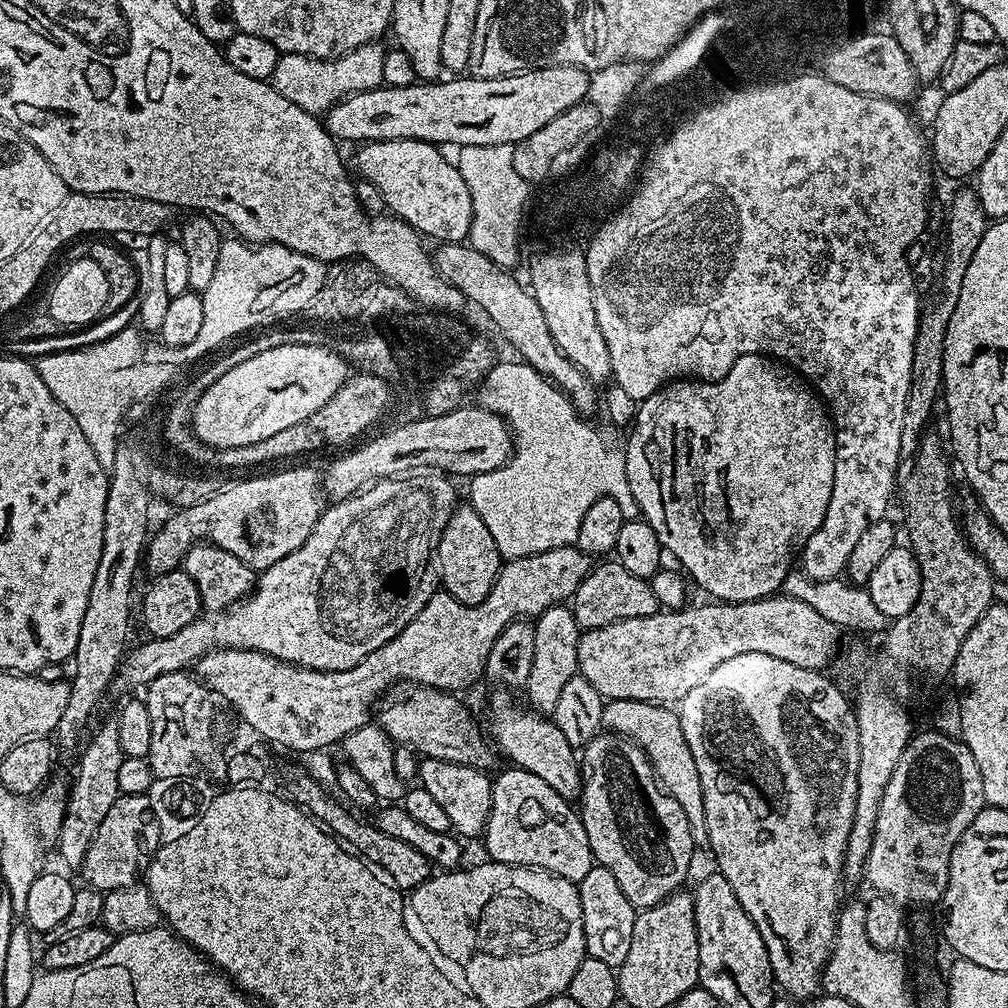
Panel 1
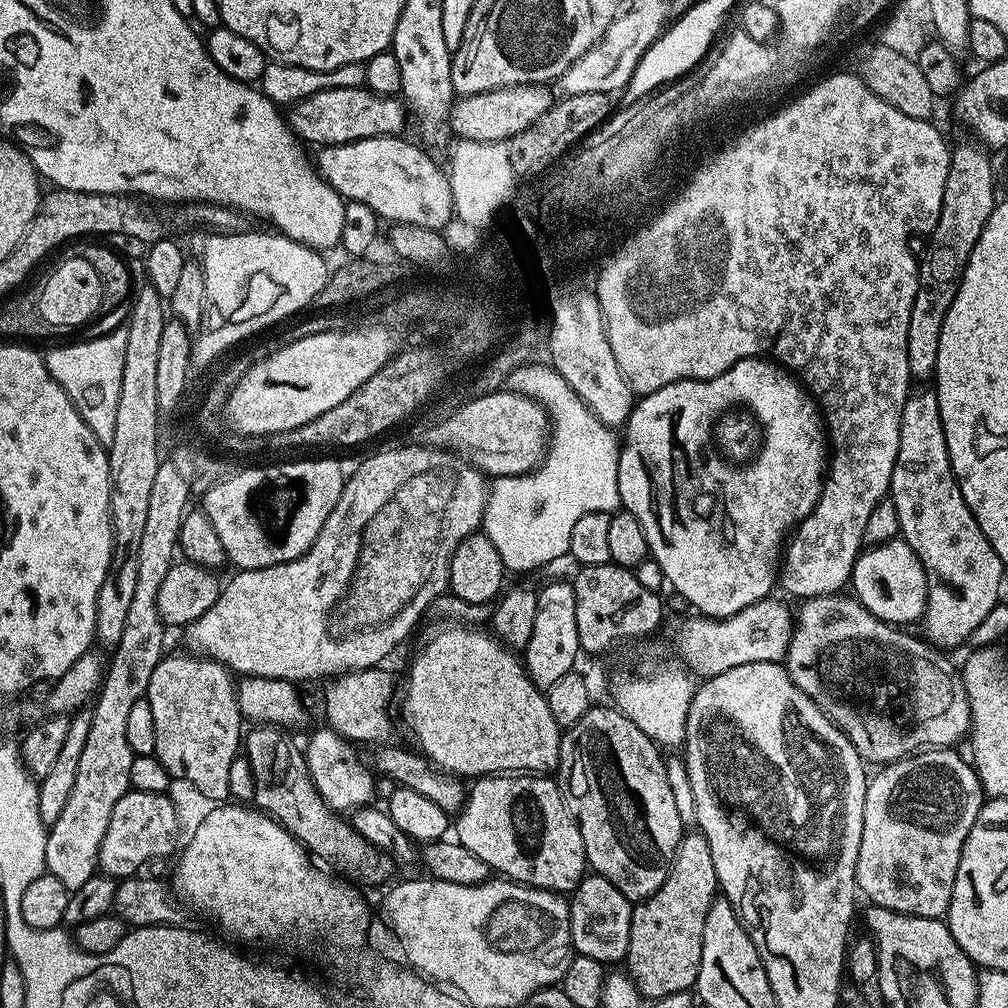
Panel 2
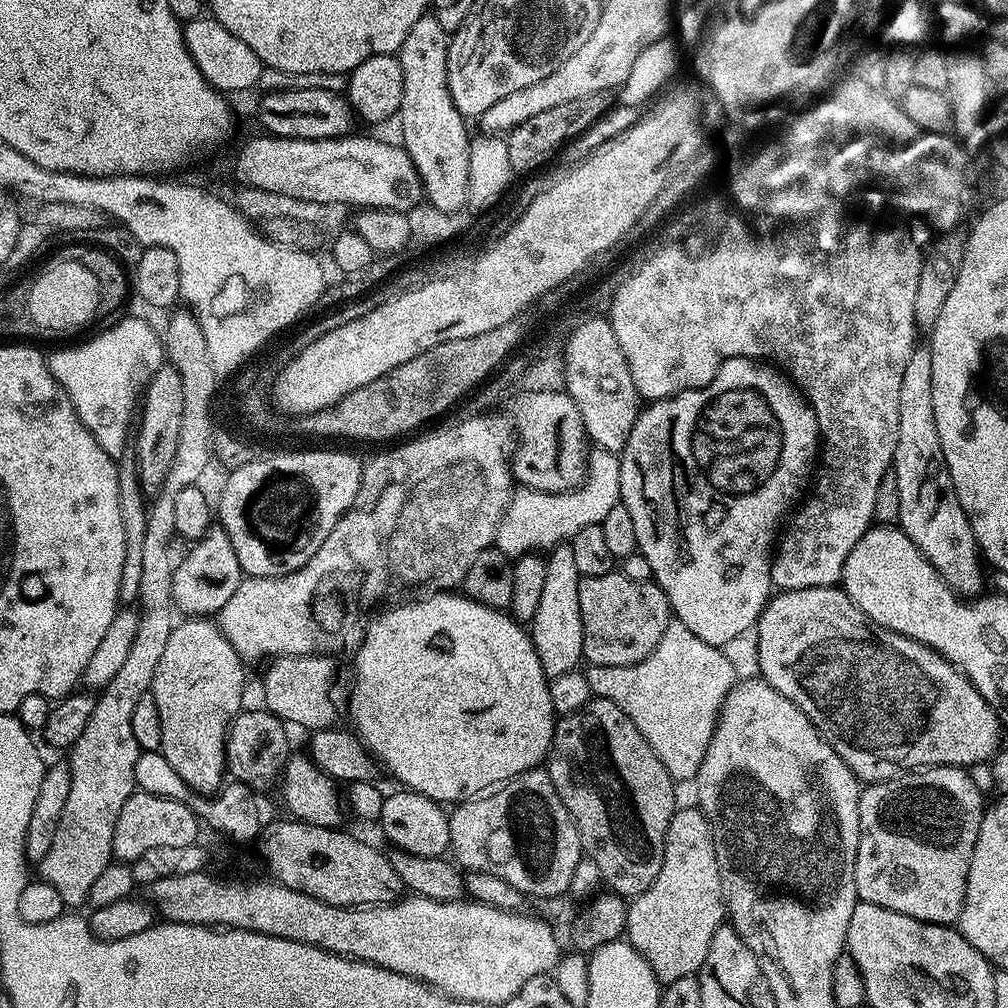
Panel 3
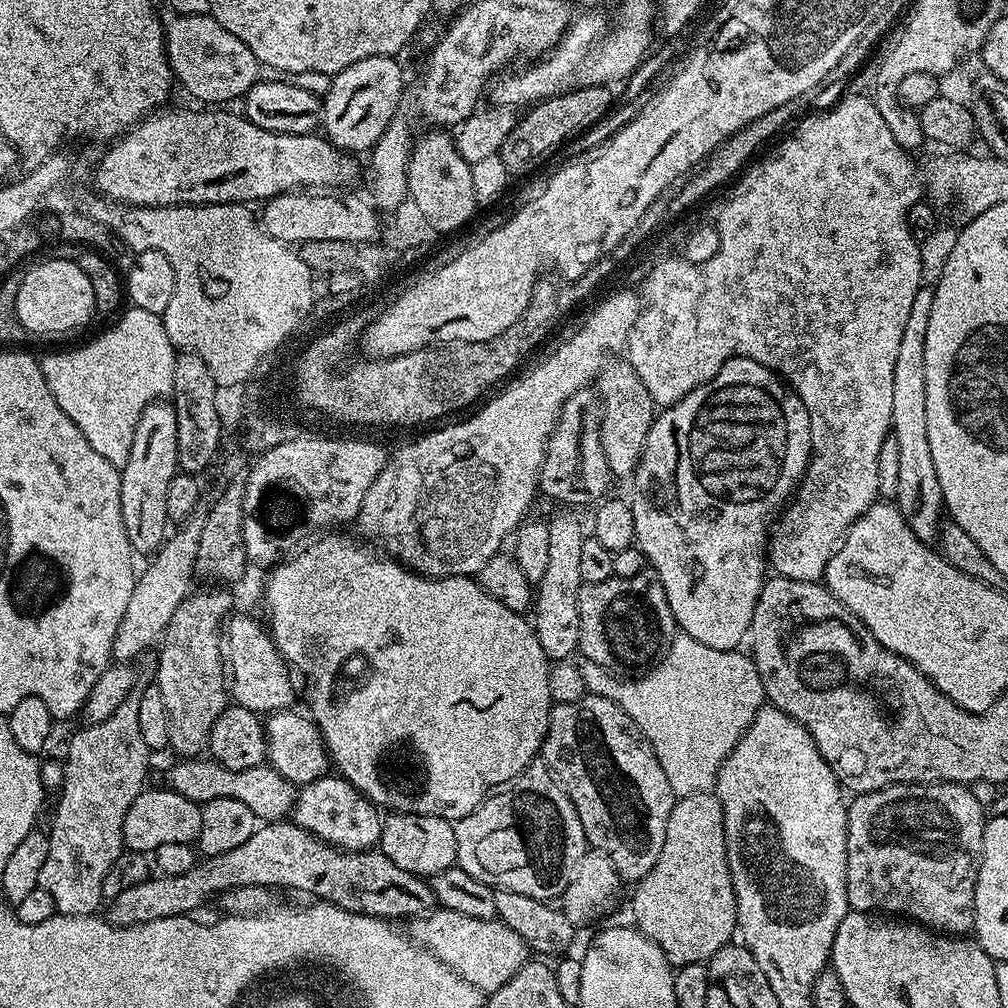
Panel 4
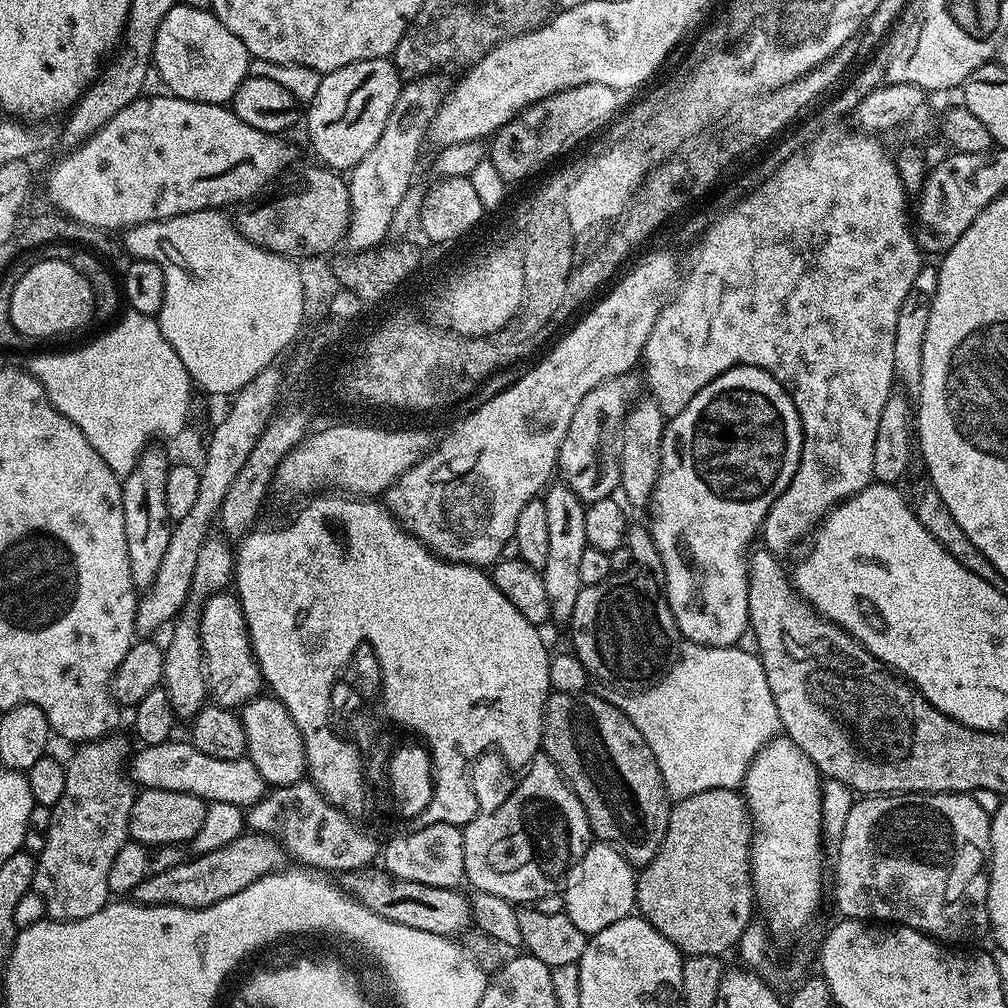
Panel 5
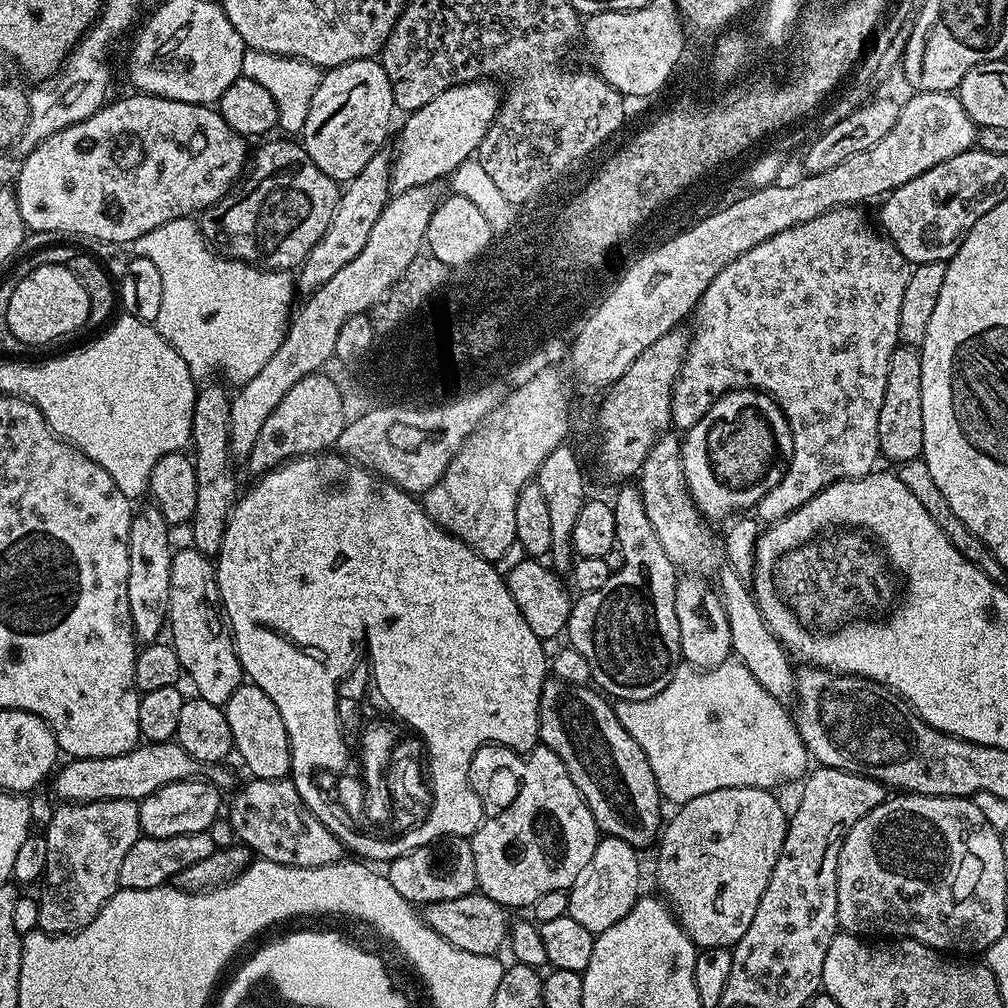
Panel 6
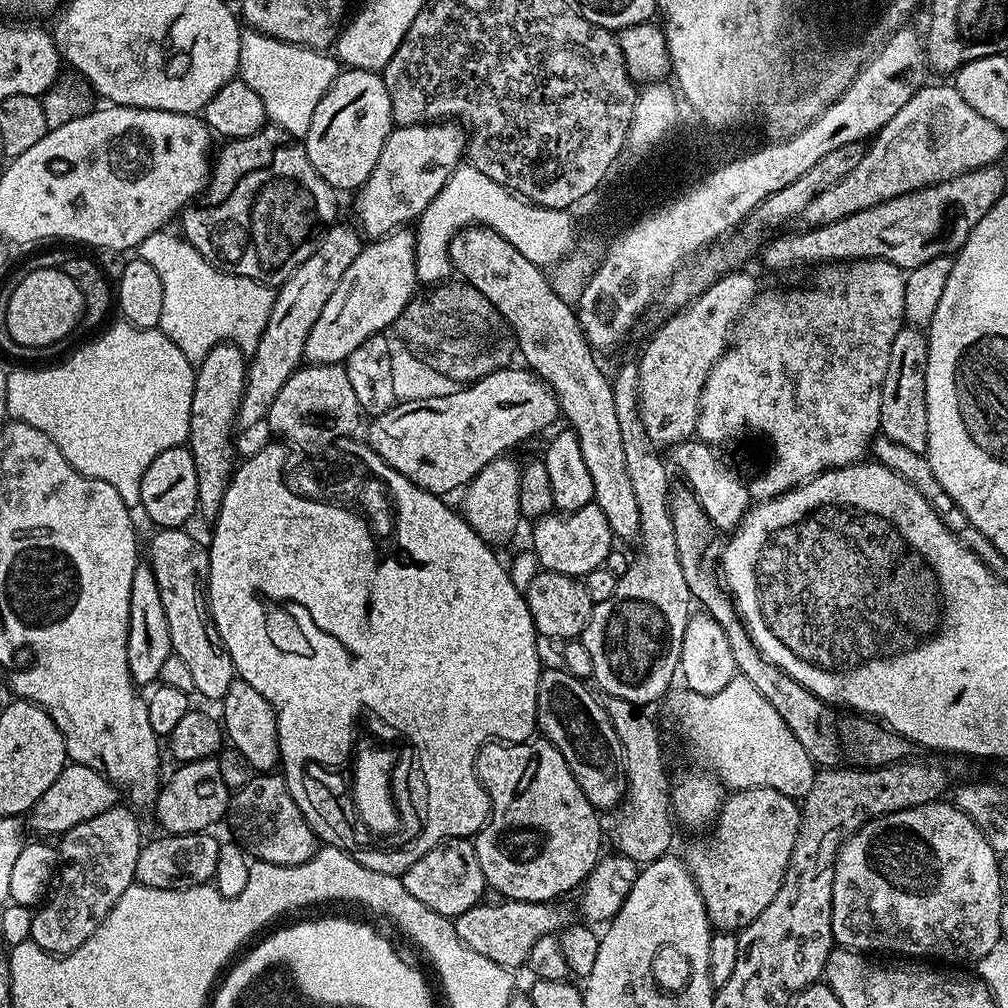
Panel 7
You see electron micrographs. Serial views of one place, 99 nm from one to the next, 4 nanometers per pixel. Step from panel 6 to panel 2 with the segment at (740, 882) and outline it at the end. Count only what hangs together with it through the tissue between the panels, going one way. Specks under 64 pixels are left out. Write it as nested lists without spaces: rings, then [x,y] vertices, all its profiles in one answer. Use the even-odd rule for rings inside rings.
[[[698,830],[685,831],[676,851],[676,861],[668,869],[666,882],[662,882],[662,886],[658,886],[654,894],[639,901],[632,909],[626,972],[635,982],[641,997],[653,1001],[666,998],[666,994],[695,989],[702,962],[702,930],[706,930],[706,914],[710,914],[710,906],[717,896],[718,885],[714,874],[714,858],[710,858],[710,842],[706,842],[706,838]]]

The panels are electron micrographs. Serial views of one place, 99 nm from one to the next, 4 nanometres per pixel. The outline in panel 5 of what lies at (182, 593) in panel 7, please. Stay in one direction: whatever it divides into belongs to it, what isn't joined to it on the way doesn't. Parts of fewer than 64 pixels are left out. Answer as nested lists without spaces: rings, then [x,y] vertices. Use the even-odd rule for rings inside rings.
[[[231,591],[215,592],[203,601],[200,610],[200,641],[208,694],[219,708],[239,710],[248,701],[261,695],[262,677],[256,655],[252,652],[246,618]]]

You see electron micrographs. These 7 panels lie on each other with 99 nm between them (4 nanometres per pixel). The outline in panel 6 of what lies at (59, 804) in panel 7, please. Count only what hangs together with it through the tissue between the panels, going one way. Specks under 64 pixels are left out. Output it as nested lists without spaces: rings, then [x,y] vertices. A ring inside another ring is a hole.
[[[144,742],[126,754],[114,758],[86,758],[85,760],[72,758],[67,763],[68,765],[64,769],[61,767],[55,773],[54,781],[56,780],[57,801],[70,804],[92,804],[95,800],[135,800],[139,802],[145,800],[150,794],[154,794],[154,790],[158,790],[162,786],[170,786],[170,782],[193,779],[198,771],[196,760],[190,758],[190,754],[186,754],[186,750],[182,750],[182,746],[175,742],[163,744]]]

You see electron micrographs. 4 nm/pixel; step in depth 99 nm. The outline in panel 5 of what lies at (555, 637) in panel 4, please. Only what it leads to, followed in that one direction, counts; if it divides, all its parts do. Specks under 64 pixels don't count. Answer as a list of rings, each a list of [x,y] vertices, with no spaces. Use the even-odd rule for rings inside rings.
[[[563,482],[553,483],[543,493],[542,499],[546,506],[548,533],[550,533],[550,555],[546,557],[546,566],[542,569],[546,598],[550,598],[551,619],[568,622],[574,614],[574,602],[578,602],[578,594],[582,587],[578,574],[578,570],[581,569],[582,554],[588,549],[584,513],[586,505],[578,498],[578,494],[574,494],[574,490],[570,490]]]

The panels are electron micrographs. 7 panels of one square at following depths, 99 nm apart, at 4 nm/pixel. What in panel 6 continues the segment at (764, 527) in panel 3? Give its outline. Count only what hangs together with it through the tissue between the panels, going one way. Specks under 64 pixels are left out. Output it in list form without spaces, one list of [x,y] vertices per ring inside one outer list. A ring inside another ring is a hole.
[[[735,388],[733,392],[723,392],[715,397],[712,405],[683,433],[680,445],[684,477],[696,509],[703,514],[705,520],[715,522],[727,521],[729,518],[755,509],[760,501],[788,470],[788,457],[792,454],[792,431],[788,419],[782,409],[766,392],[758,392],[755,388]],[[688,574],[676,586],[680,655],[685,665],[701,670],[718,666],[733,655],[730,622],[726,622],[724,602],[719,591],[713,585],[711,588],[704,580],[703,575]]]

